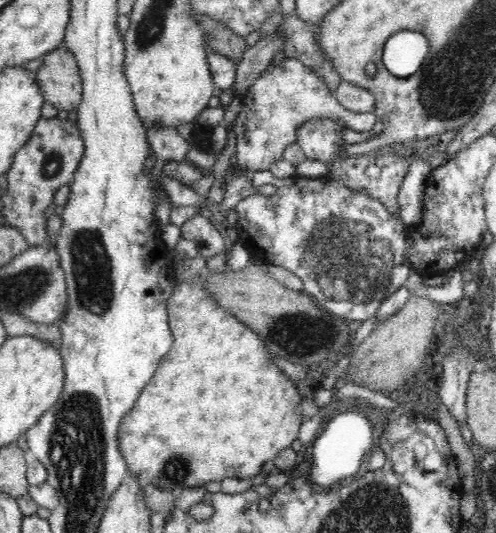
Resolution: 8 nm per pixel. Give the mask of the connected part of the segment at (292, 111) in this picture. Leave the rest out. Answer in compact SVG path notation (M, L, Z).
M289 57L283 58L277 65L271 62L241 101L243 107L234 120L233 130L237 164L248 173L269 170L274 162L282 158L283 150L295 144L297 128L307 120L331 119L355 132L369 132L375 128L377 121L373 111L353 113L345 109L323 80L301 61Z

